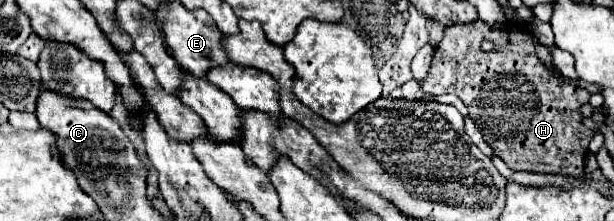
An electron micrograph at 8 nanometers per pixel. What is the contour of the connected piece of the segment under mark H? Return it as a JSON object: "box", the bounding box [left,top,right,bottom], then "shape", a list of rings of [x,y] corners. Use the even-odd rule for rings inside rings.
{"box":[422,20,594,176],"shape":[[[480,20],[472,24],[448,26],[440,46],[434,52],[430,74],[422,84],[426,94],[456,94],[462,102],[468,104],[468,114],[484,132],[486,142],[500,156],[508,168],[540,172],[540,174],[560,174],[560,176],[584,176],[584,158],[588,154],[590,136],[594,130],[582,124],[582,104],[590,102],[590,92],[580,88],[576,80],[564,78],[554,66],[548,68],[536,56],[538,38],[528,30],[528,24],[508,20],[506,28],[490,28]],[[482,40],[500,40],[500,52],[482,52]]]}

